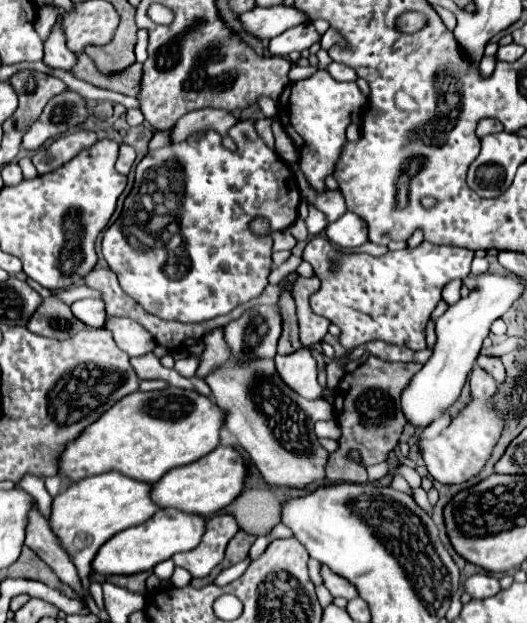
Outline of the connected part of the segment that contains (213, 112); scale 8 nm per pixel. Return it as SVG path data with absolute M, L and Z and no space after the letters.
M198 109L198 111L192 111L192 113L184 115L178 121L178 125L170 133L170 143L180 143L182 139L190 137L192 133L214 129L214 131L220 131L224 147L235 151L236 145L227 135L228 129L232 125L236 125L236 117L232 113L228 113L228 111L222 111L222 109Z

